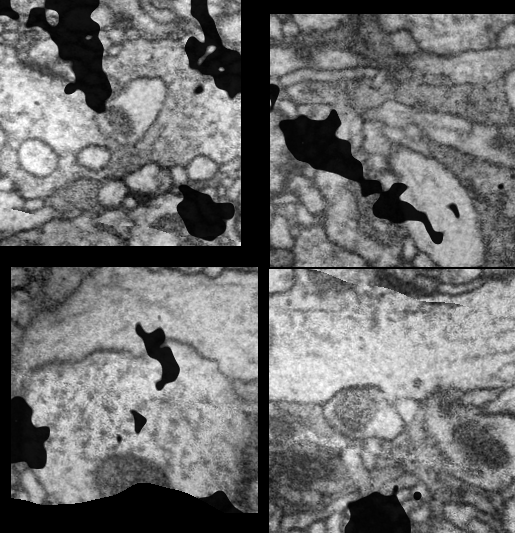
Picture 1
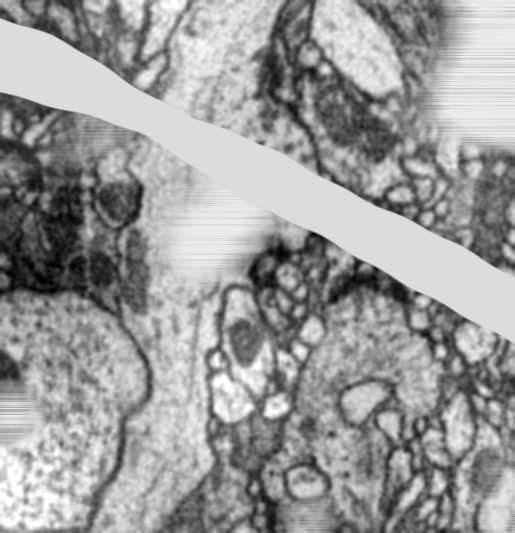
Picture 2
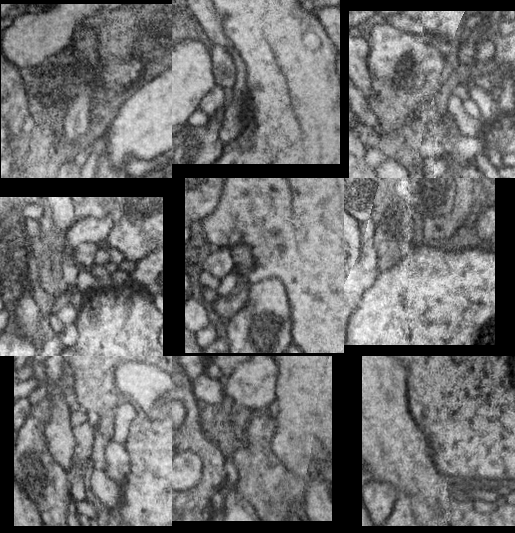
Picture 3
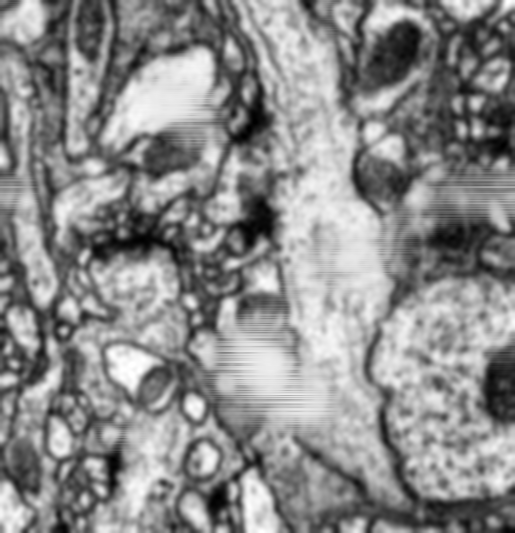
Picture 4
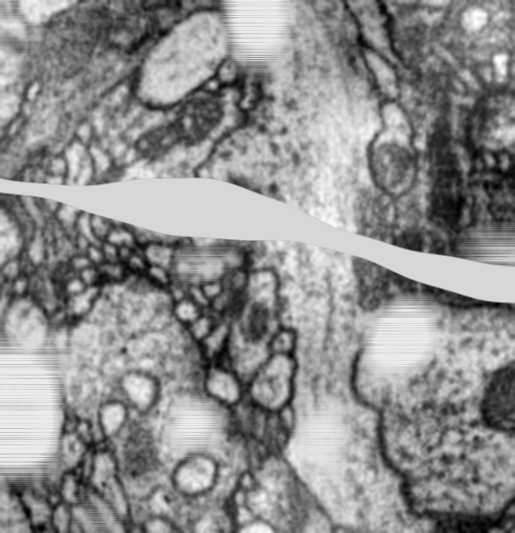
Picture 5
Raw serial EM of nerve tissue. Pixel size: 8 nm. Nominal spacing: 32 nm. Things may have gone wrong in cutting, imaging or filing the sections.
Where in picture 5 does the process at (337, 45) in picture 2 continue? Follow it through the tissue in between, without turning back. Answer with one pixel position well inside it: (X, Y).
(188, 56)

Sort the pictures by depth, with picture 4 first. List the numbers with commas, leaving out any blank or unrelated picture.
4, 1, 3, 2, 5

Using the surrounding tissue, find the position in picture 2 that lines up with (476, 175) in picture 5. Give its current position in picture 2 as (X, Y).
(34, 206)

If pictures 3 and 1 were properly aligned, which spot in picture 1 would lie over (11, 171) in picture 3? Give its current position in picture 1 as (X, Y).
(405, 56)

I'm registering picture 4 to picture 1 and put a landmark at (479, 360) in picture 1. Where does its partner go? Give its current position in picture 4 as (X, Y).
(315, 64)

